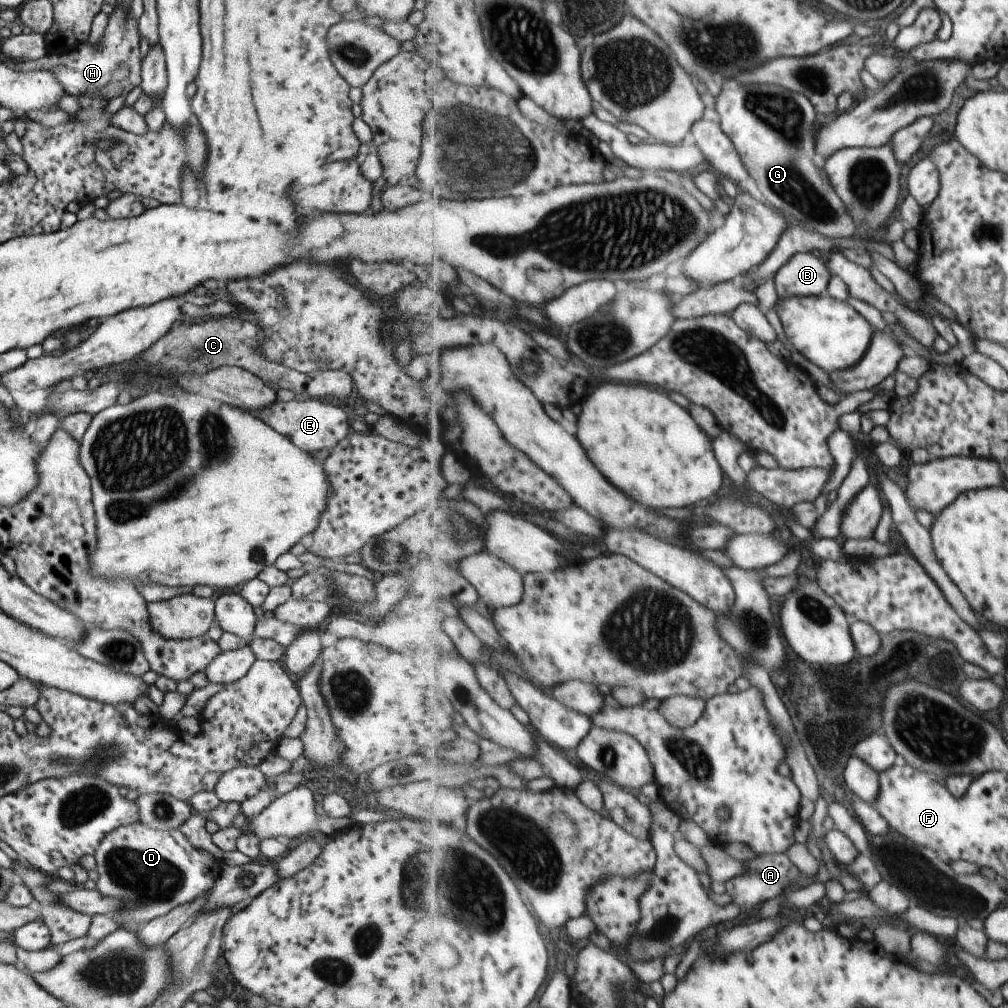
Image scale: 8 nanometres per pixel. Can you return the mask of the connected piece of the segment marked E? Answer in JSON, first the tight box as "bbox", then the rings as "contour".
{"bbox":[243,399,349,453],"contour":[[[306,399],[303,402],[291,400],[289,402],[277,402],[264,407],[253,413],[243,409],[246,413],[251,413],[254,417],[267,424],[273,431],[289,440],[296,448],[307,453],[323,451],[329,452],[349,433],[349,419],[346,413],[332,401],[320,401],[317,399]]]}

